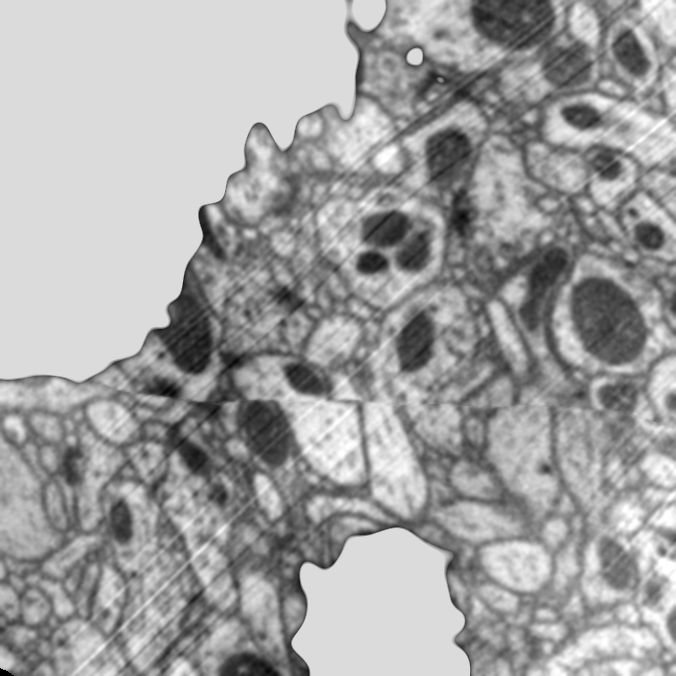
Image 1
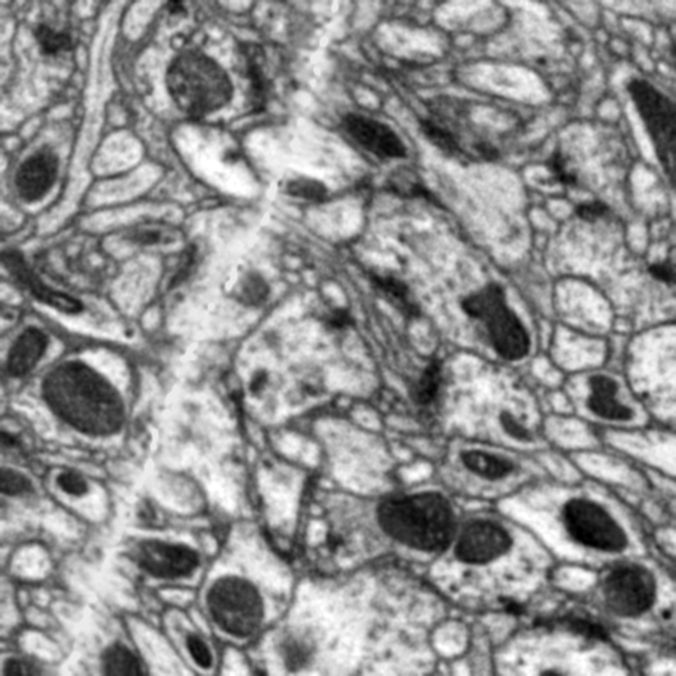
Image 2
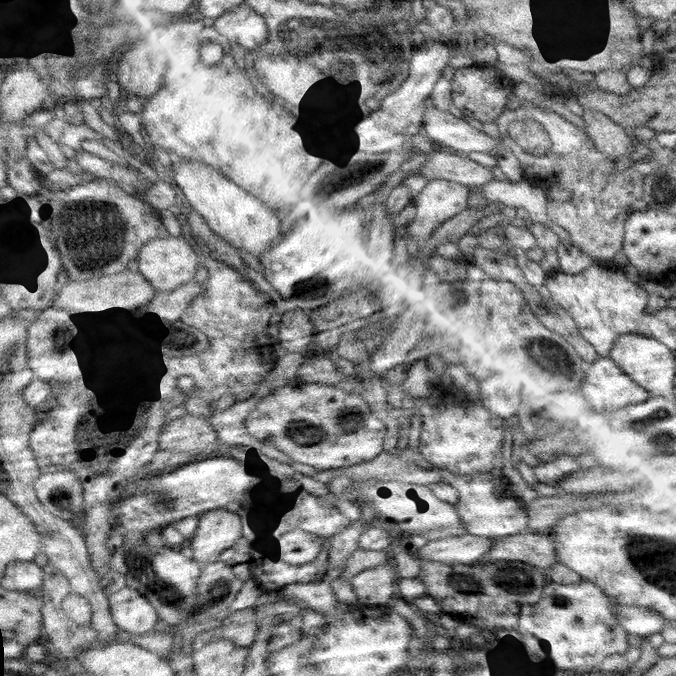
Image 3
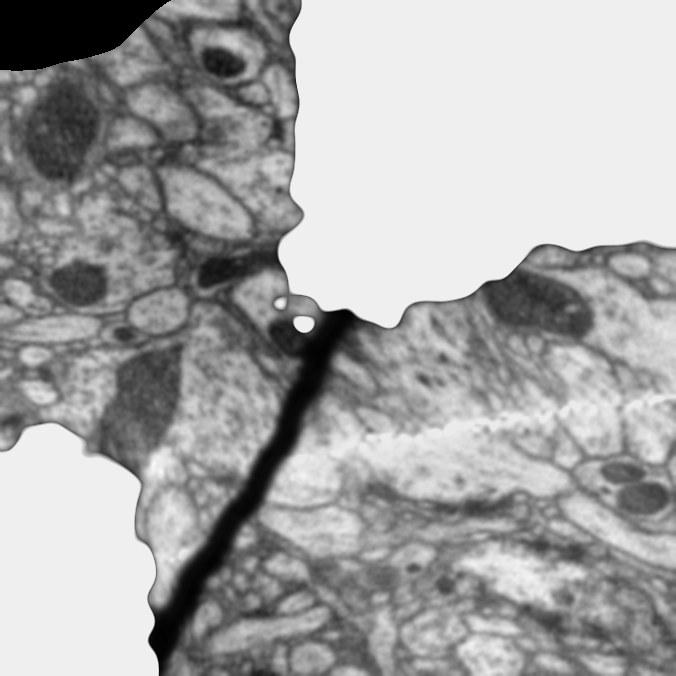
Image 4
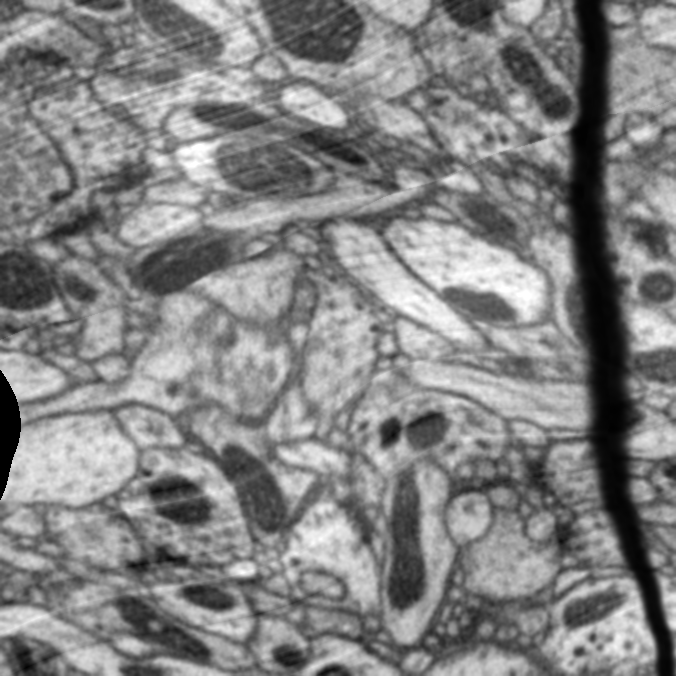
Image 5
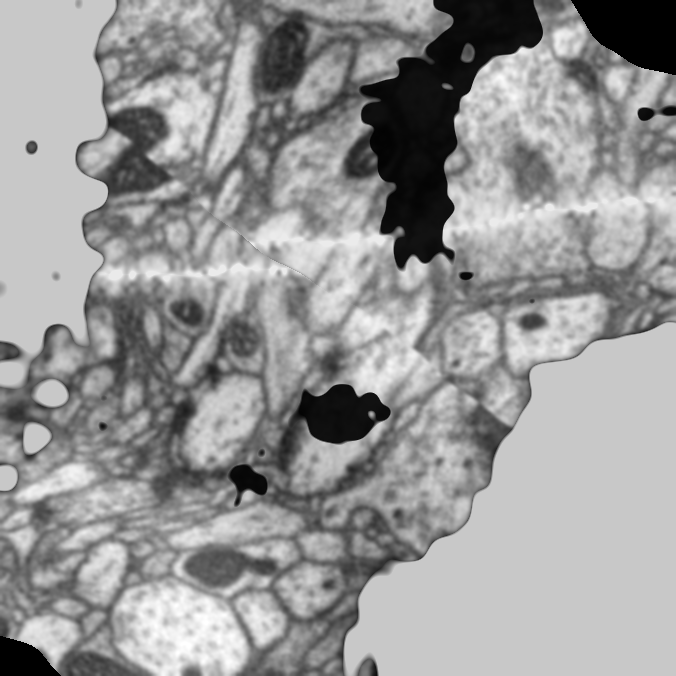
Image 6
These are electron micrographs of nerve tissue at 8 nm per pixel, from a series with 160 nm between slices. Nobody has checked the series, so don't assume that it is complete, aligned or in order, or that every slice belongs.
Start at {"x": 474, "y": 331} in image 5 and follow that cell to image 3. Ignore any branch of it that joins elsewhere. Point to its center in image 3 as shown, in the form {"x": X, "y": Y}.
{"x": 234, "y": 216}

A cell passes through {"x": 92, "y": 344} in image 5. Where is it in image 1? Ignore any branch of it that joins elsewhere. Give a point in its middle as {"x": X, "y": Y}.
{"x": 628, "y": 511}

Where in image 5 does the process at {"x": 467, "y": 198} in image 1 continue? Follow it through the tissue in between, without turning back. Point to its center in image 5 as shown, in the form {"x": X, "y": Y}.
{"x": 322, "y": 536}

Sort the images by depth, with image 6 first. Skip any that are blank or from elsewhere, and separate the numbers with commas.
6, 4, 3, 2, 1, 5

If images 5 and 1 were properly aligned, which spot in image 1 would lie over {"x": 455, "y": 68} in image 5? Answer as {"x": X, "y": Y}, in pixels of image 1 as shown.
{"x": 173, "y": 574}

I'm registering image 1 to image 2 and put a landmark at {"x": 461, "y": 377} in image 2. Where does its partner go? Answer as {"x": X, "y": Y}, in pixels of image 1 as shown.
{"x": 248, "y": 201}

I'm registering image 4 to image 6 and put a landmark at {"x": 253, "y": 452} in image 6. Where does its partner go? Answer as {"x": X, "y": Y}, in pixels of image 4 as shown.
{"x": 504, "y": 534}

